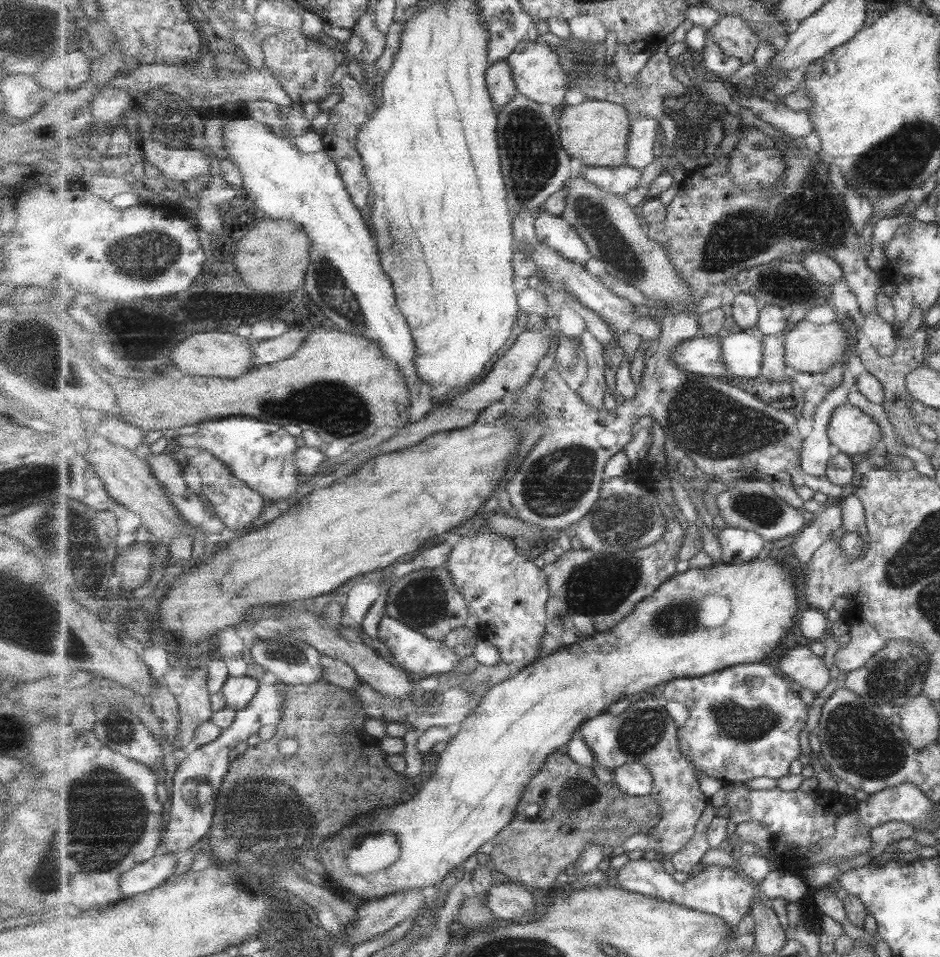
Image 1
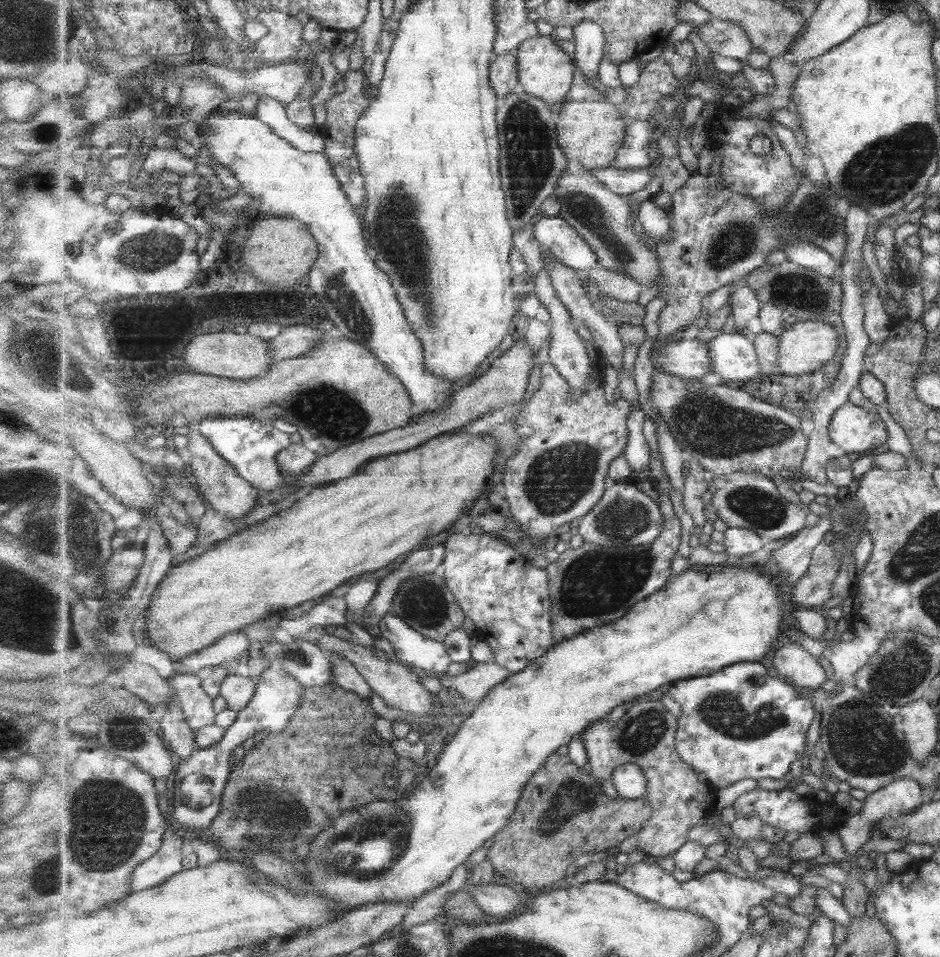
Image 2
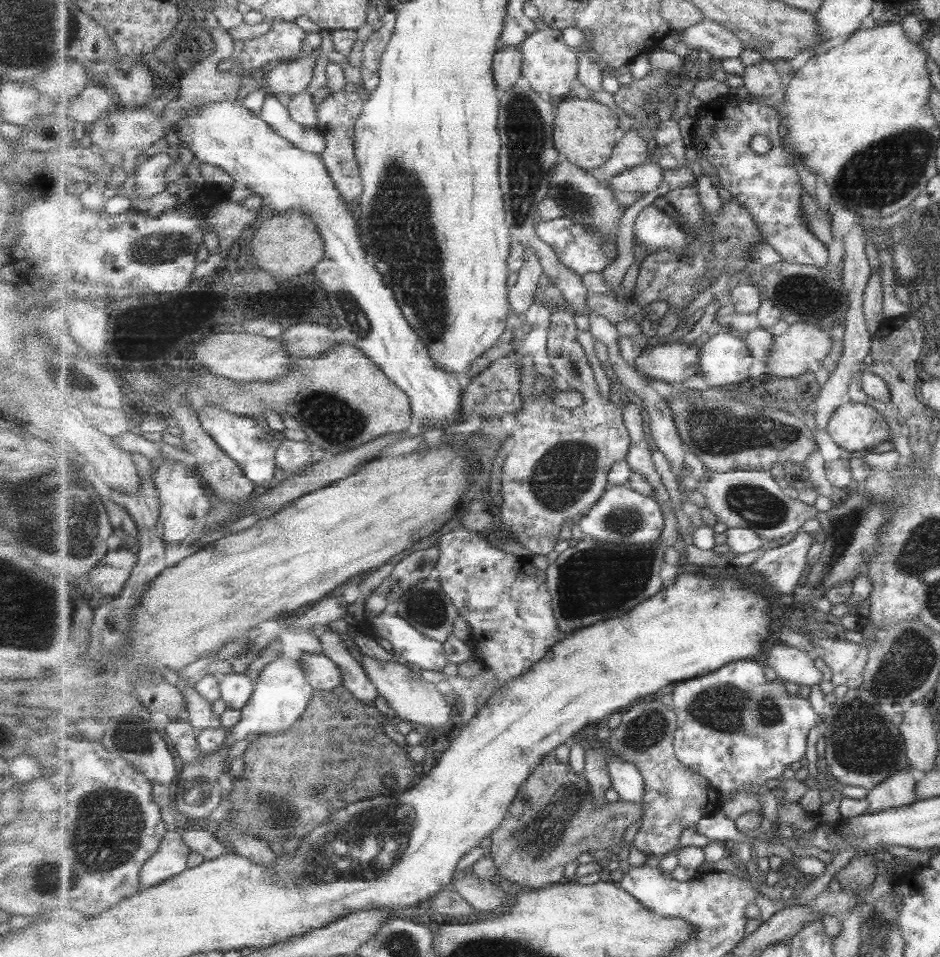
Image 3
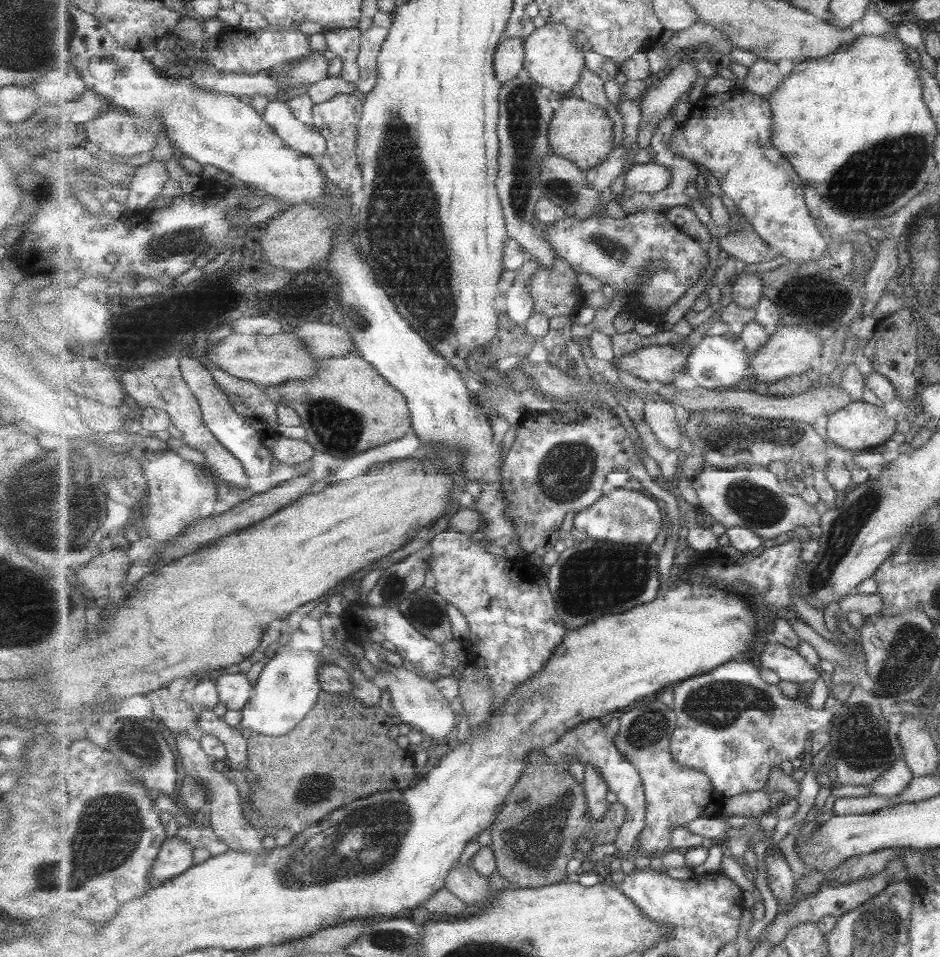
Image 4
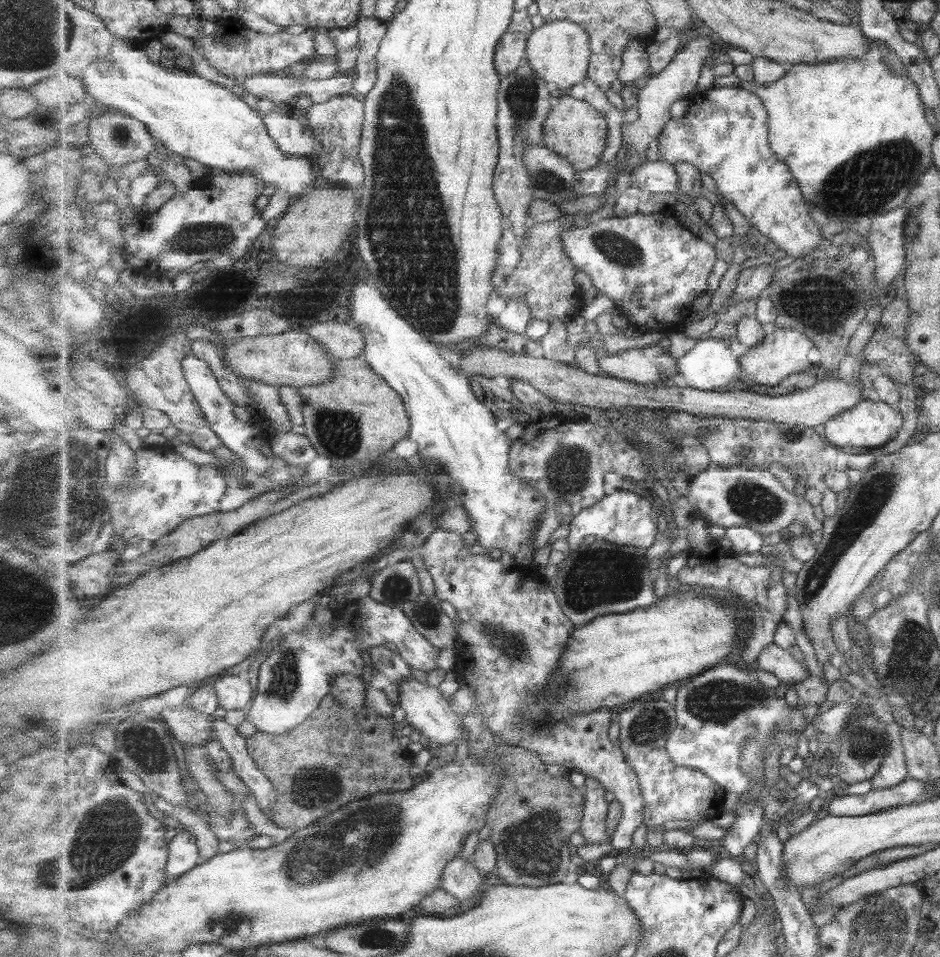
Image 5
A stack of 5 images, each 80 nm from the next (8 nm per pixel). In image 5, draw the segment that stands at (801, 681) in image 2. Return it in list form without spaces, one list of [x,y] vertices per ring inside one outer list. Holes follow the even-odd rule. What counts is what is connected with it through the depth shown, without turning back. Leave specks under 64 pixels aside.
[[[773,643],[766,646],[763,652],[758,656],[758,668],[771,672],[779,681],[793,686],[803,678],[807,678],[807,669],[805,666],[795,660],[795,656],[791,651],[785,650],[777,644]]]

